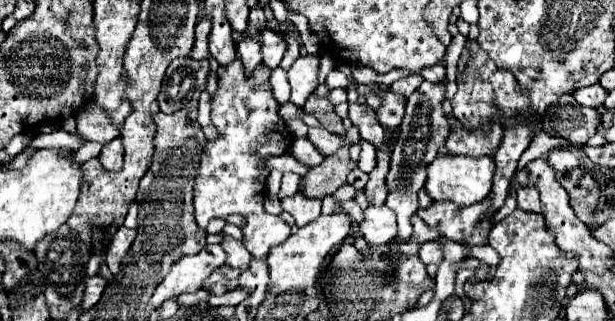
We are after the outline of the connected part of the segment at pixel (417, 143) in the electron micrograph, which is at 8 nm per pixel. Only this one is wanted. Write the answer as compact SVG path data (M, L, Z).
M423 82L409 98L405 108L405 118L401 122L401 134L395 142L393 154L391 154L391 170L387 174L387 206L397 214L399 232L397 238L391 244L403 242L411 236L411 222L409 218L417 212L417 192L423 188L427 178L427 166L437 158L437 150L445 144L449 138L449 122L443 114L443 94L445 94L445 82L431 84Z

